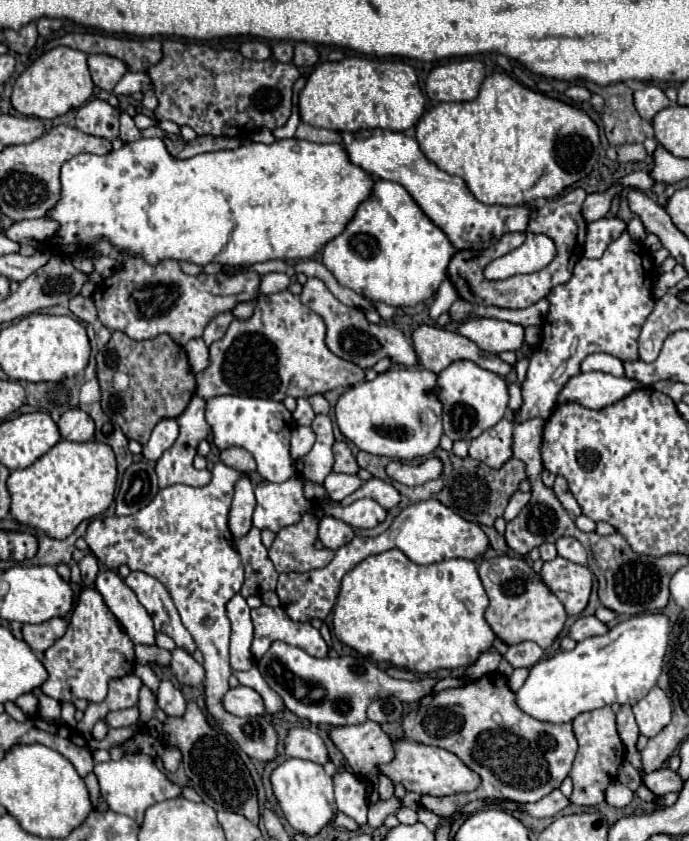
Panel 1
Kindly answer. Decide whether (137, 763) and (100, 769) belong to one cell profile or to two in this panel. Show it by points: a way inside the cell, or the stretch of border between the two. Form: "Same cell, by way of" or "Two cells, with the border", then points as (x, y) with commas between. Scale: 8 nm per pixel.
Same cell, by way of (120, 775)

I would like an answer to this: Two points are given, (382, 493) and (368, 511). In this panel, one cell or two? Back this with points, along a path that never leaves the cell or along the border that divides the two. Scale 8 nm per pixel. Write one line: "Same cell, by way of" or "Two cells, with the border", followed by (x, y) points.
Two cells, with the border (338, 503), (340, 506), (346, 507), (356, 500), (369, 498), (376, 500), (387, 511)

